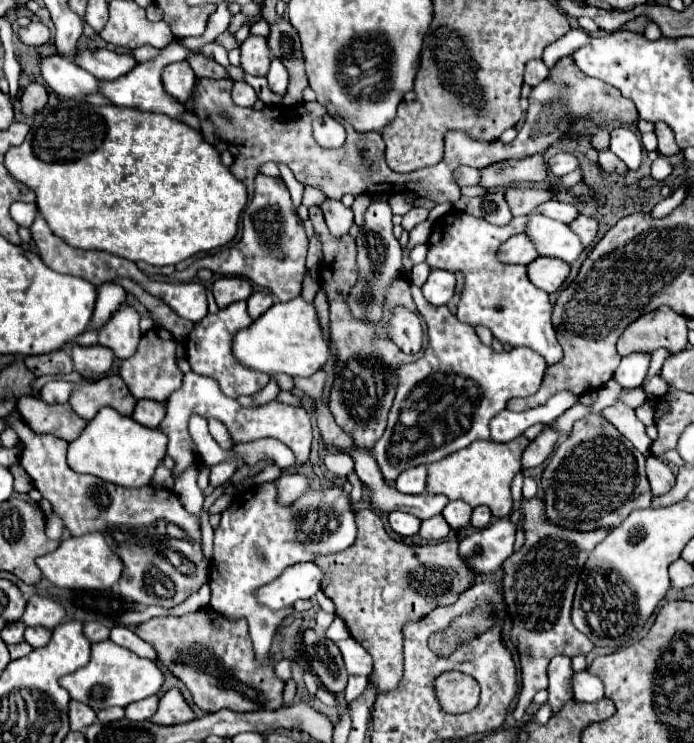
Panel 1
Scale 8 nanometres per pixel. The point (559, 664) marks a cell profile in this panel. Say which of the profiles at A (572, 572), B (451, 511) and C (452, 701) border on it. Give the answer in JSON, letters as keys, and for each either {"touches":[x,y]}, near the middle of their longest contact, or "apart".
{"A":{"touches":[550,662]},"B":"apart","C":"apart"}

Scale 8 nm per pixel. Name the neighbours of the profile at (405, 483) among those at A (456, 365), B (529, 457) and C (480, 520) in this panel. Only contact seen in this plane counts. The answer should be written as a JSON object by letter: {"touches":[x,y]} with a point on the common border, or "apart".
{"A":{"touches":[406,468]},"B":"apart","C":"apart"}

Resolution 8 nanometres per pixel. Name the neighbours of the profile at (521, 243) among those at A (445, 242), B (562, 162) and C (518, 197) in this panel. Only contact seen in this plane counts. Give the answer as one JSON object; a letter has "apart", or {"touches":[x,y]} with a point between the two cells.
{"A":{"touches":[499,247]},"B":"apart","C":"apart"}

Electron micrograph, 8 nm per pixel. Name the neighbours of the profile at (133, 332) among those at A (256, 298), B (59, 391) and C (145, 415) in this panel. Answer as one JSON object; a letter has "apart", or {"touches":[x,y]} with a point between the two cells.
{"A":"apart","B":"apart","C":"apart"}

